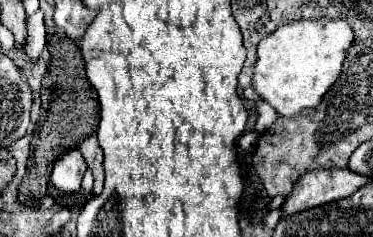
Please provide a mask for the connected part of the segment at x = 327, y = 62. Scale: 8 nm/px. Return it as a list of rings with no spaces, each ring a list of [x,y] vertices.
[[[321,16],[287,22],[259,44],[253,88],[279,116],[295,116],[301,108],[315,106],[315,96],[323,96],[335,84],[353,42],[355,32],[345,20]]]

